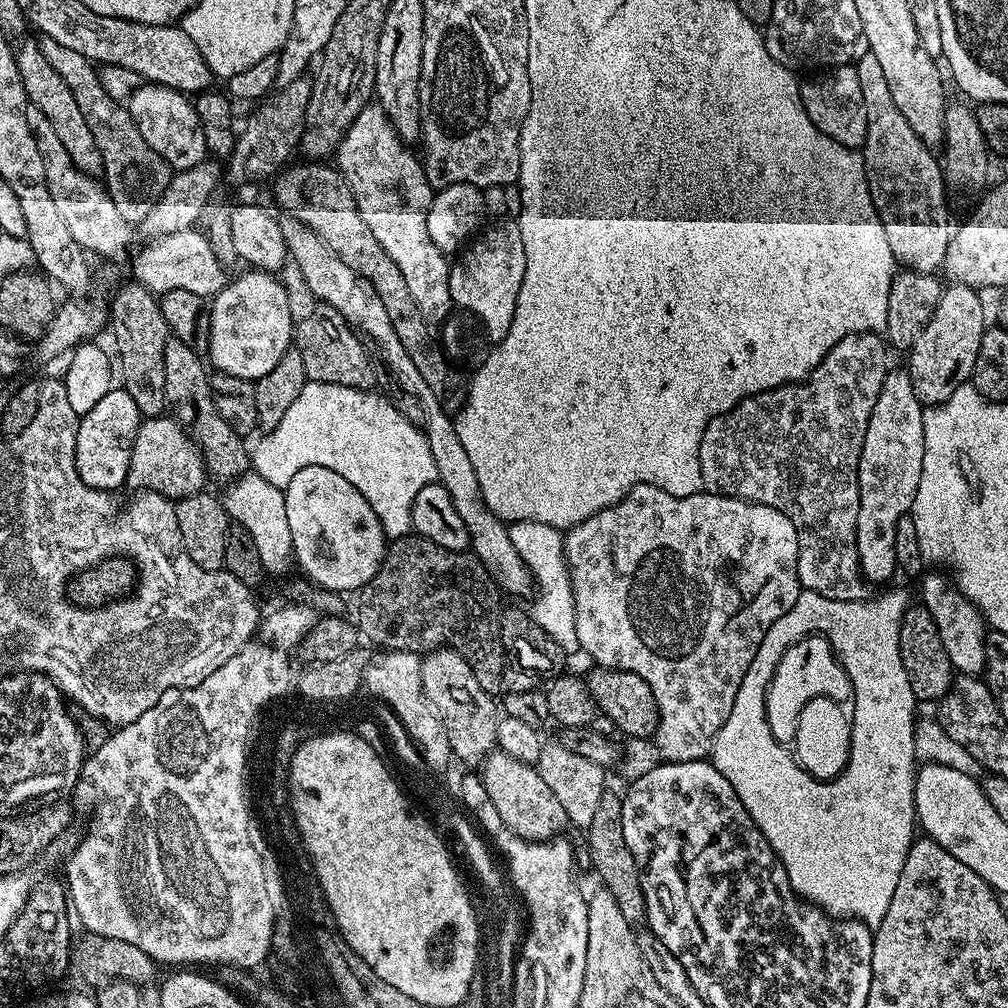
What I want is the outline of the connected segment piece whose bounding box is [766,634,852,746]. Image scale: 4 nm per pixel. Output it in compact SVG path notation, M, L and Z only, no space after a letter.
M810 634L792 646L776 664L774 678L768 687L766 712L770 732L780 744L788 746L793 743L799 714L812 698L828 697L841 704L851 699L851 675L834 660L827 640L823 635Z

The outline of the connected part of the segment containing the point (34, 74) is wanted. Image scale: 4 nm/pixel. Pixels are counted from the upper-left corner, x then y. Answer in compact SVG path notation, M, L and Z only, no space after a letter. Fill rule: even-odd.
M21 39L14 48L18 74L22 78L28 103L38 106L38 110L46 114L54 134L58 134L66 154L70 154L70 162L74 162L74 166L78 166L78 170L82 170L88 176L99 177L104 170L102 154L94 142L94 134L90 134L90 126L86 126L86 118L82 110L78 110L78 102L74 102L74 94L70 94L70 86L66 86L66 82L58 78L58 70L54 70L54 66L46 62L46 54L42 54L39 43L35 39L28 39Z

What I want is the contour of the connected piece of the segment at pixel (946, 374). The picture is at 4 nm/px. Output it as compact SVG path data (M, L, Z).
M961 284L945 287L935 301L932 316L917 334L907 353L906 370L914 386L914 394L921 404L944 404L958 386L972 379L974 362L978 358L978 346L982 346L982 334L986 327L981 293Z

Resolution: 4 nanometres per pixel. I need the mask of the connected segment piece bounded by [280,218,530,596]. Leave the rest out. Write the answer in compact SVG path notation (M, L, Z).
M291 218L281 219L280 225L282 238L286 238L288 255L298 262L303 277L306 278L306 283L315 294L317 301L338 310L338 314L342 314L342 318L346 318L348 324L359 329L369 341L372 339L376 343L377 350L380 351L381 358L384 359L381 361L399 376L404 385L414 386L416 397L424 411L422 431L424 437L428 439L430 454L434 458L438 483L447 490L450 498L454 498L454 506L458 514L462 514L462 522L466 522L471 551L483 562L488 575L494 578L501 589L504 587L512 594L522 595L528 588L528 582L530 586L530 573L514 548L514 543L509 536L509 525L484 507L480 498L480 487L474 474L474 466L470 466L470 458L466 458L466 449L462 447L462 442L458 442L453 417L445 412L438 398L434 398L434 390L430 390L430 386L426 386L426 382L420 379L418 366L414 366L410 354L406 354L406 346L402 346L398 338L398 333L394 330L394 322L390 322L390 314L386 314L386 306L382 306L382 298L378 298L370 281L363 280L358 273L350 270L350 266L346 266L328 249L326 242L318 233L311 232L304 224Z

